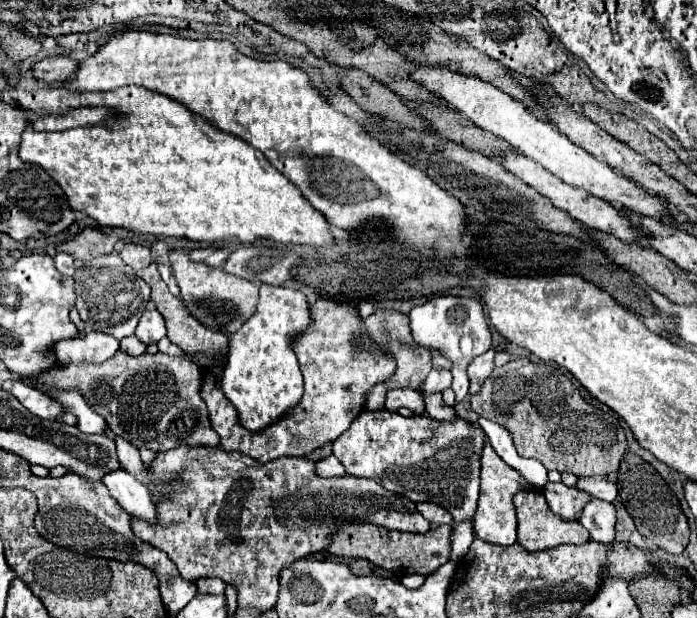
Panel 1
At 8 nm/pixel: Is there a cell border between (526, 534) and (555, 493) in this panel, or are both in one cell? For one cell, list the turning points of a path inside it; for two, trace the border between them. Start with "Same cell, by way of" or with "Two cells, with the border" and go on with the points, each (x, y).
Two cells, with the border (542, 489), (542, 493), (545, 495), (549, 508), (558, 517), (570, 521), (579, 521)

